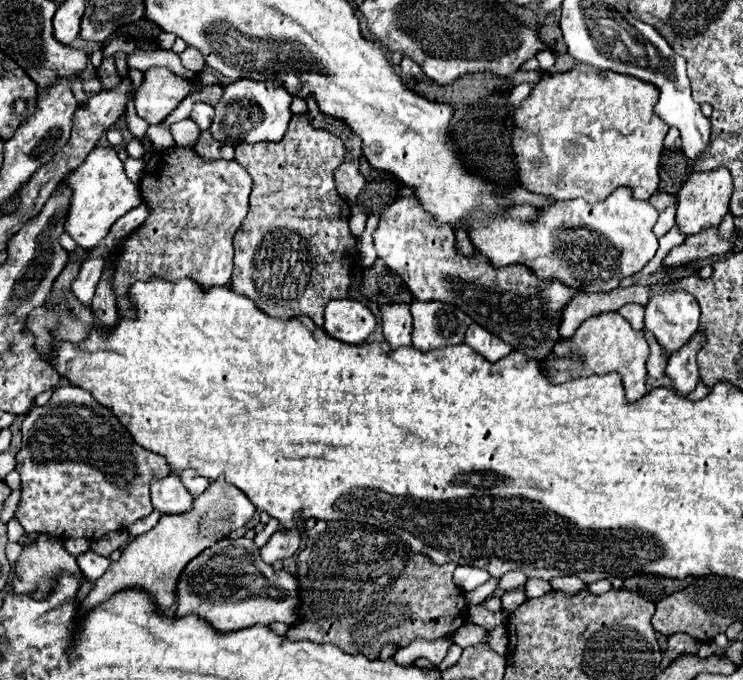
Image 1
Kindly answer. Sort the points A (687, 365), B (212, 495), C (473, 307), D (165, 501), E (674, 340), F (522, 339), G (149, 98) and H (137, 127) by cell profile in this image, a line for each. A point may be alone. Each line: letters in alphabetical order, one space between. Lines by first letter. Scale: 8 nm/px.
A
B
C F
D
E
G
H

